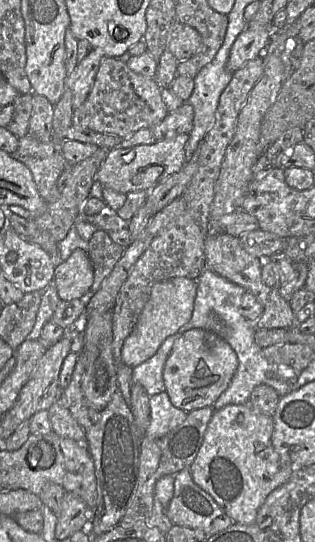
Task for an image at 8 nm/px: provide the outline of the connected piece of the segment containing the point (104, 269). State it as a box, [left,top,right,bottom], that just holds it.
[88,229,125,294]

